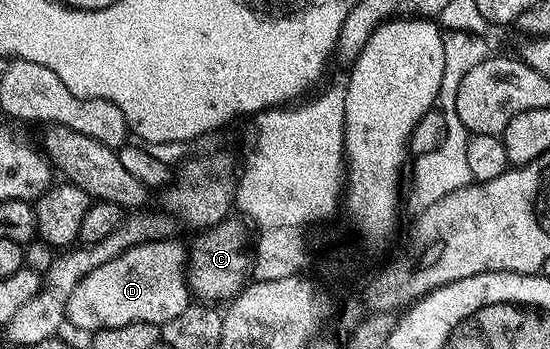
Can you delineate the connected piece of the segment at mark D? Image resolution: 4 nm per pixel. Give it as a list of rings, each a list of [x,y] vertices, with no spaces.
[[[156,239],[133,246],[117,258],[103,263],[83,278],[67,299],[65,316],[68,324],[77,329],[96,331],[107,327],[123,327],[123,323],[146,321],[162,325],[167,319],[175,319],[191,303],[191,290],[187,280],[187,249],[172,239]]]

